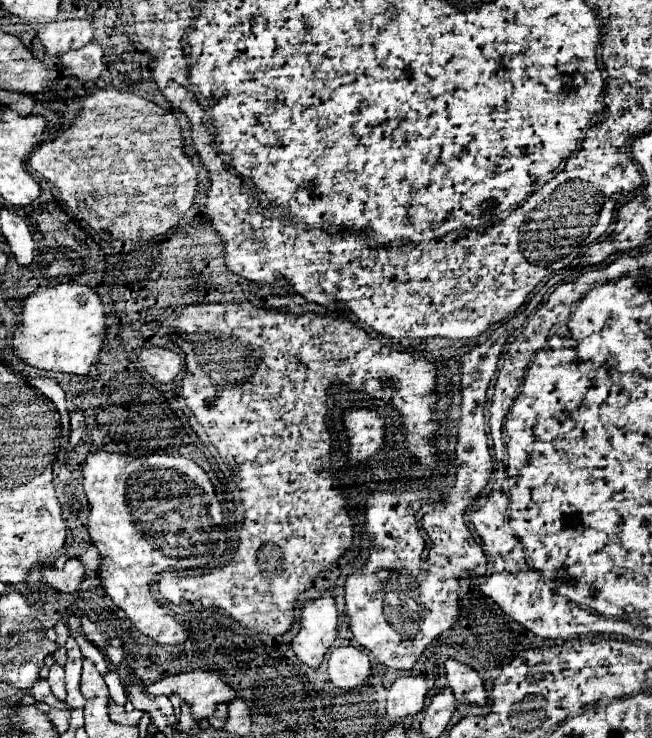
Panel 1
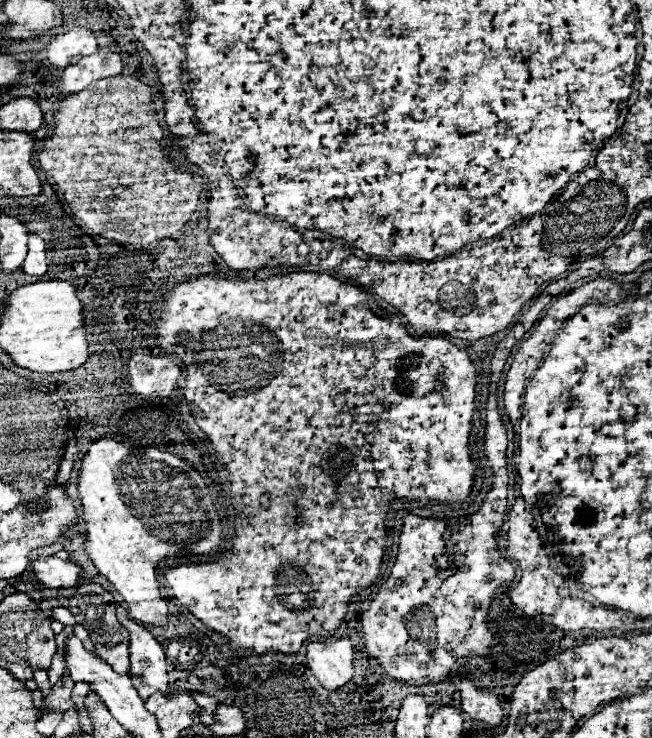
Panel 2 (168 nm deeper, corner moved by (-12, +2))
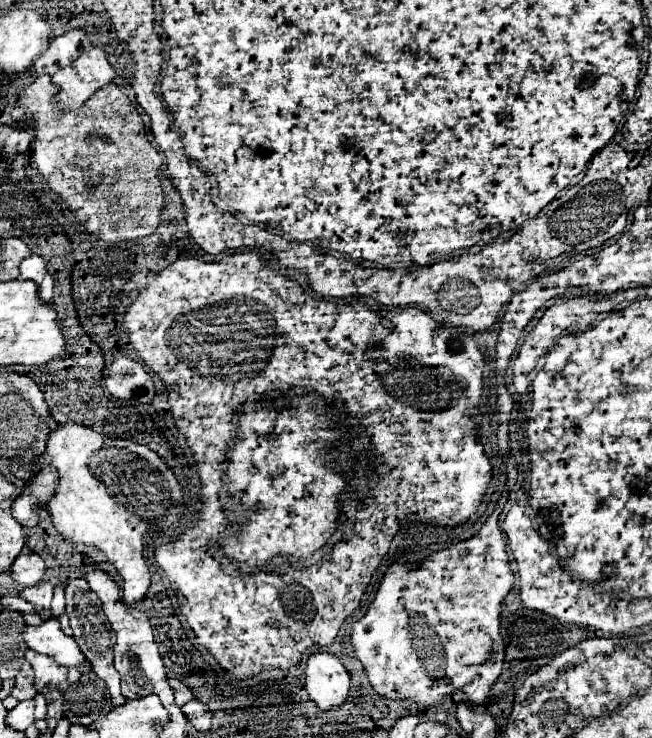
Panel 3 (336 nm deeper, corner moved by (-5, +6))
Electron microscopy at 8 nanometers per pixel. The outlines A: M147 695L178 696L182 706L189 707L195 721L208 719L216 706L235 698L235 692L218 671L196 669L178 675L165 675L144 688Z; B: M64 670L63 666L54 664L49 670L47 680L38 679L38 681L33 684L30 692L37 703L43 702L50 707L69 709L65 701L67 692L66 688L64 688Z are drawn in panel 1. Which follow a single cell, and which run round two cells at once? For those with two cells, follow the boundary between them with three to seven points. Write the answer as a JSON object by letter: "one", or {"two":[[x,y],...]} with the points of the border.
{"A":"one","B":{"two":[[47,680],[50,690],[59,699],[65,701]]}}

